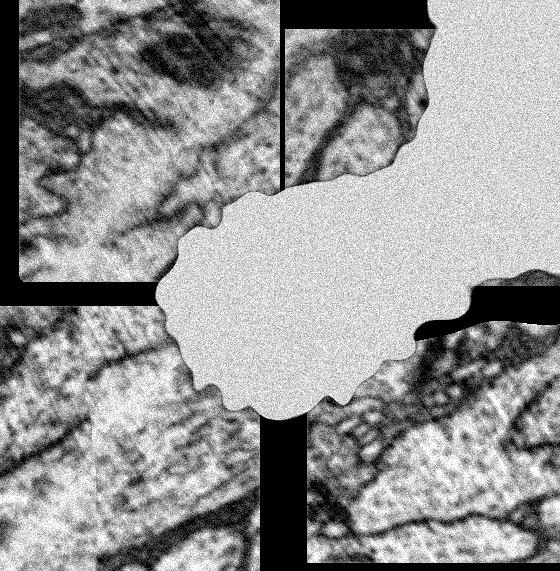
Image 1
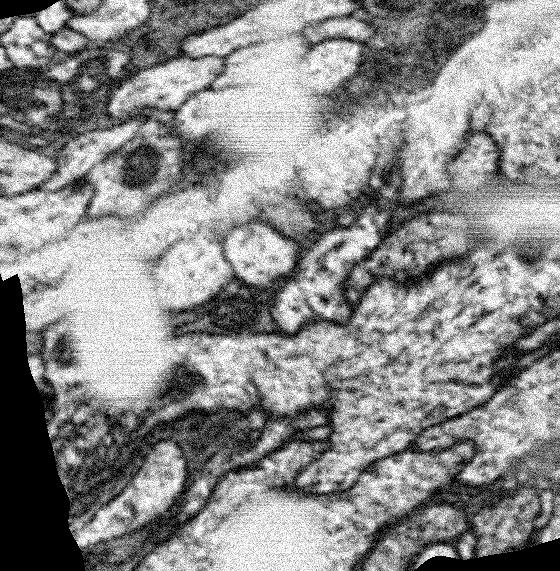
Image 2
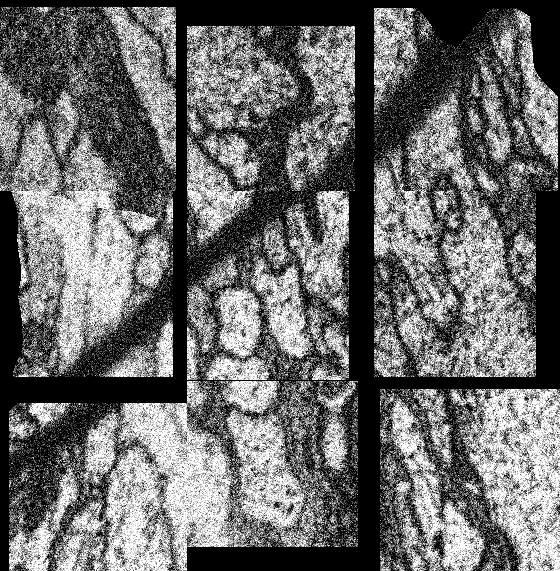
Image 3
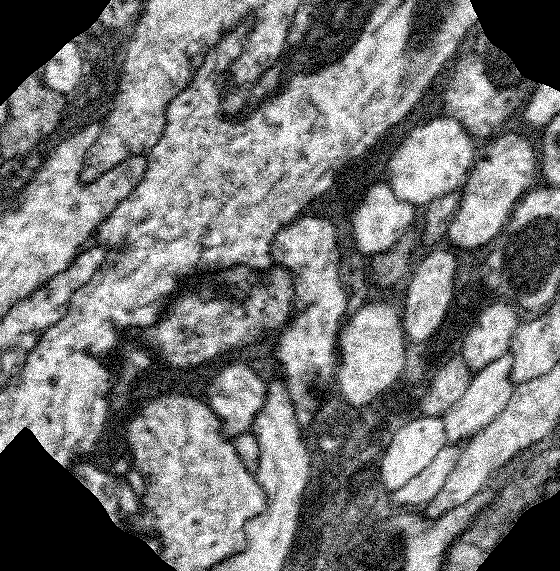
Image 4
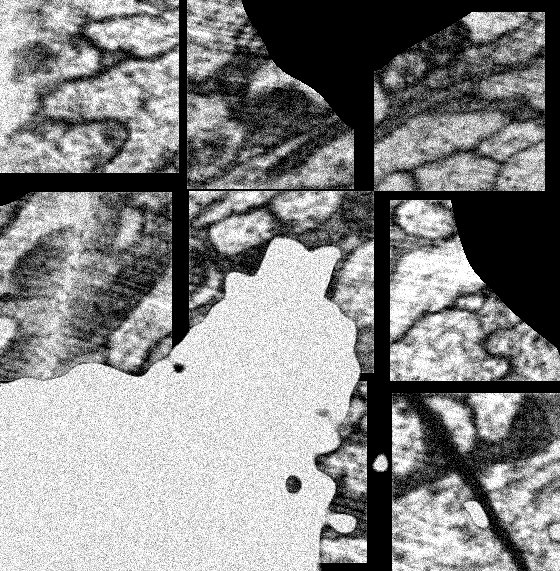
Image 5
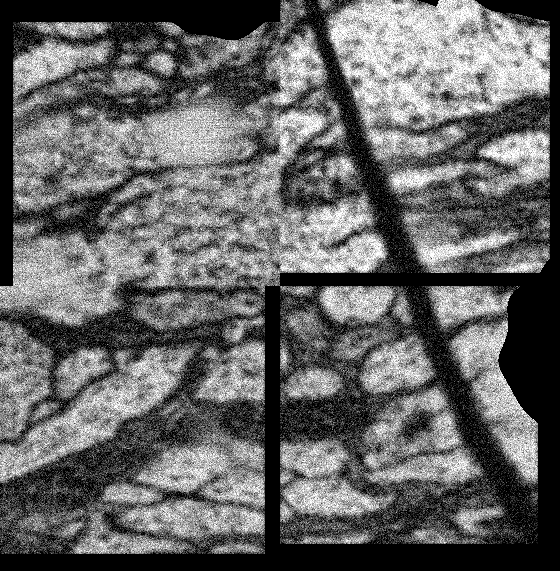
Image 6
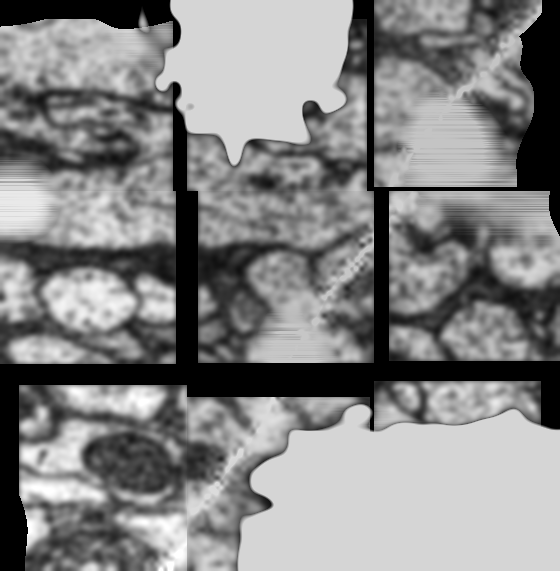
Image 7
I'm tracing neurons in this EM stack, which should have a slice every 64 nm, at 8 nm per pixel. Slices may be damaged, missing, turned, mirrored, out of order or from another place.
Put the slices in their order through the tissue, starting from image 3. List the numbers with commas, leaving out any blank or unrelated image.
3, 6, 2, 4, 7, 5, 1

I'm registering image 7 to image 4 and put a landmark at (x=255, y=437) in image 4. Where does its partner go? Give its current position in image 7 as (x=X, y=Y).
(x=397, y=393)

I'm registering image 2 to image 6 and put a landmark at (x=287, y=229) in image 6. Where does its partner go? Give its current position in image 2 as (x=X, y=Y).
(x=337, y=366)

